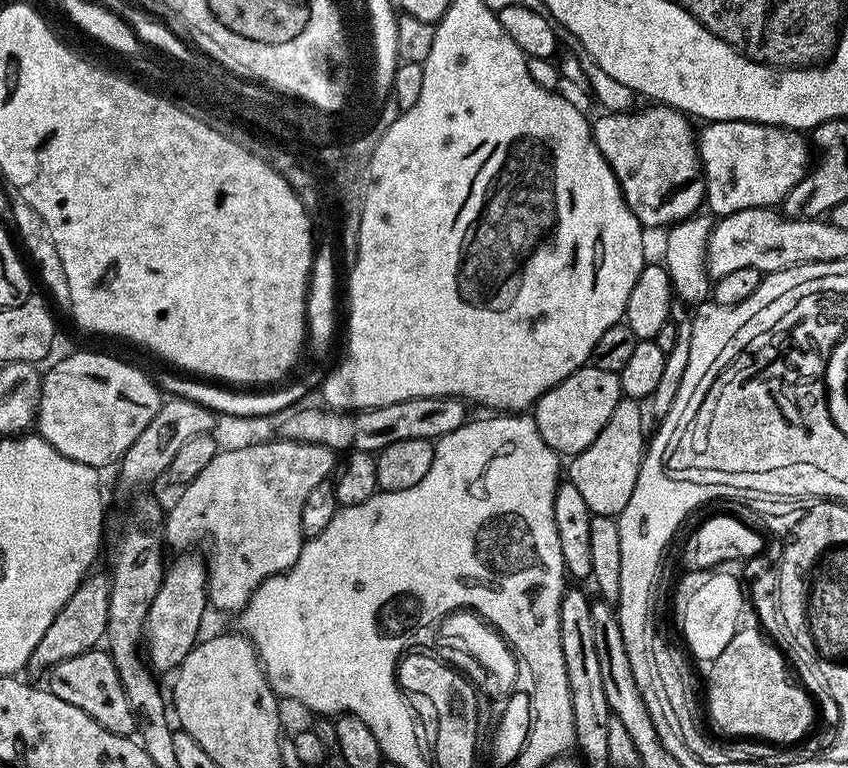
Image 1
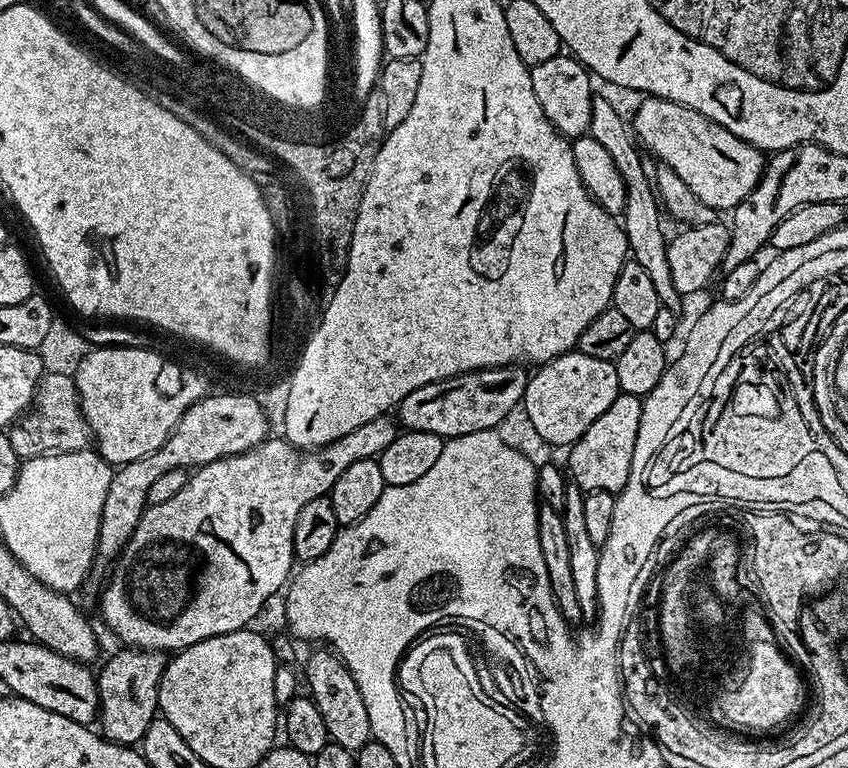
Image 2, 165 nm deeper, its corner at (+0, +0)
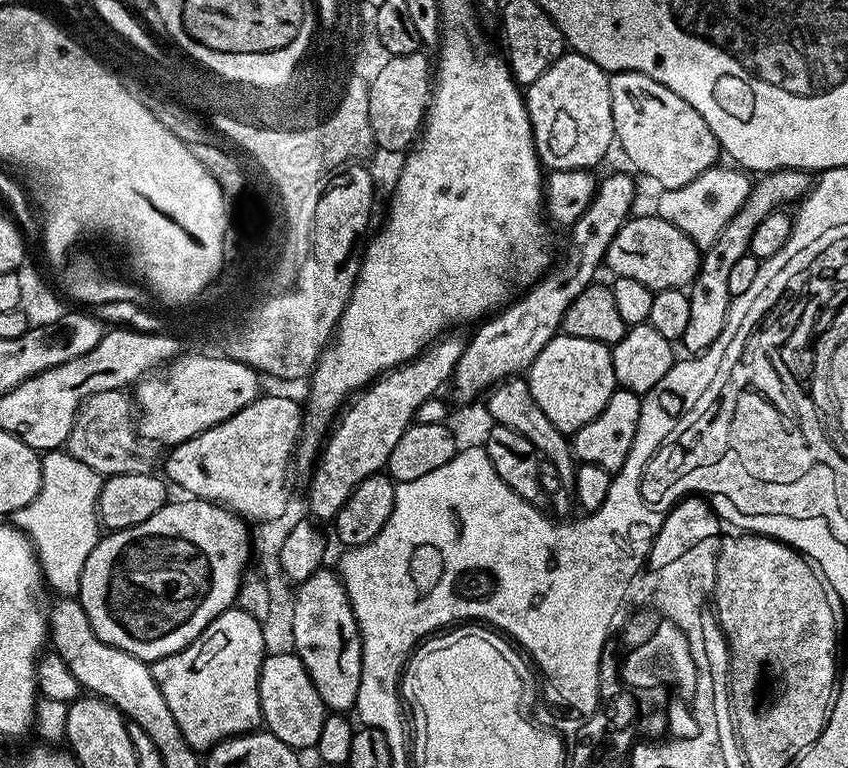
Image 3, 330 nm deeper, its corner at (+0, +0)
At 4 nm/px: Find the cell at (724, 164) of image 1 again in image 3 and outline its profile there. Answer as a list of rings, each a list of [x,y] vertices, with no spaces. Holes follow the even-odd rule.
[[[614,72],[608,77],[612,95],[615,143],[620,144],[624,156],[644,176],[649,176],[661,189],[686,186],[698,174],[717,167],[721,159],[720,143],[714,138],[710,126],[674,90],[646,78],[641,72]]]

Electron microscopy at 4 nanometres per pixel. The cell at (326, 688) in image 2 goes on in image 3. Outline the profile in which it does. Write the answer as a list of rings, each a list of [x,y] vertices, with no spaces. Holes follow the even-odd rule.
[[[321,566],[310,578],[299,581],[290,605],[296,657],[306,666],[306,674],[310,674],[314,690],[318,690],[318,698],[322,698],[329,713],[351,713],[360,698],[362,642],[352,604],[339,575],[328,566]]]

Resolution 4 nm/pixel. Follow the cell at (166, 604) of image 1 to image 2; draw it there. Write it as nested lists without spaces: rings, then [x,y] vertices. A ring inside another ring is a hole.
[[[127,646],[119,649],[104,664],[104,669],[99,669],[96,685],[100,691],[100,715],[98,717],[98,728],[107,740],[115,744],[127,744],[136,746],[143,741],[150,722],[157,719],[160,703],[158,702],[158,690],[160,679],[164,673],[166,656],[163,652],[153,652],[142,648],[129,648]]]

